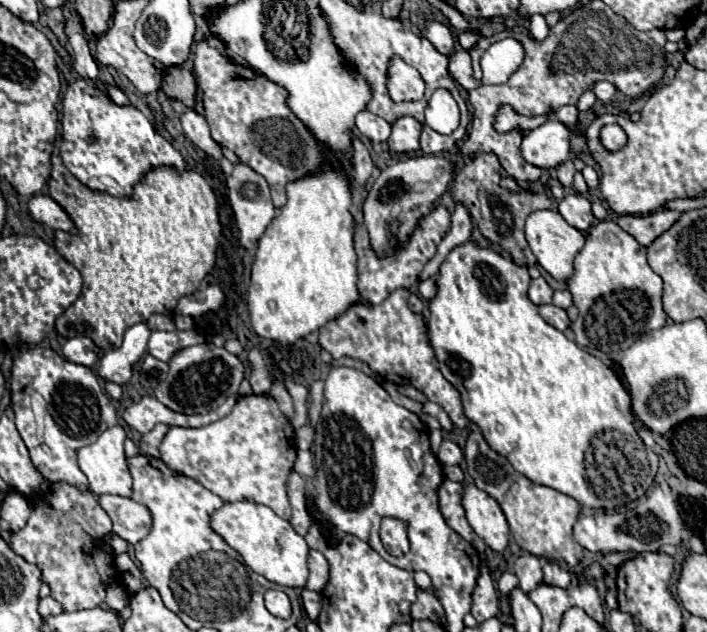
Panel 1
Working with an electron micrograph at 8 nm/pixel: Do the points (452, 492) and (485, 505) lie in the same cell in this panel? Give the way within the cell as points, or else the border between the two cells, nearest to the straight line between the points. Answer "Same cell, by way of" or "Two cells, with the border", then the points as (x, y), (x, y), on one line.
Two cells, with the border (463, 484), (462, 506), (464, 507), (466, 518), (474, 532), (484, 541), (487, 547)

